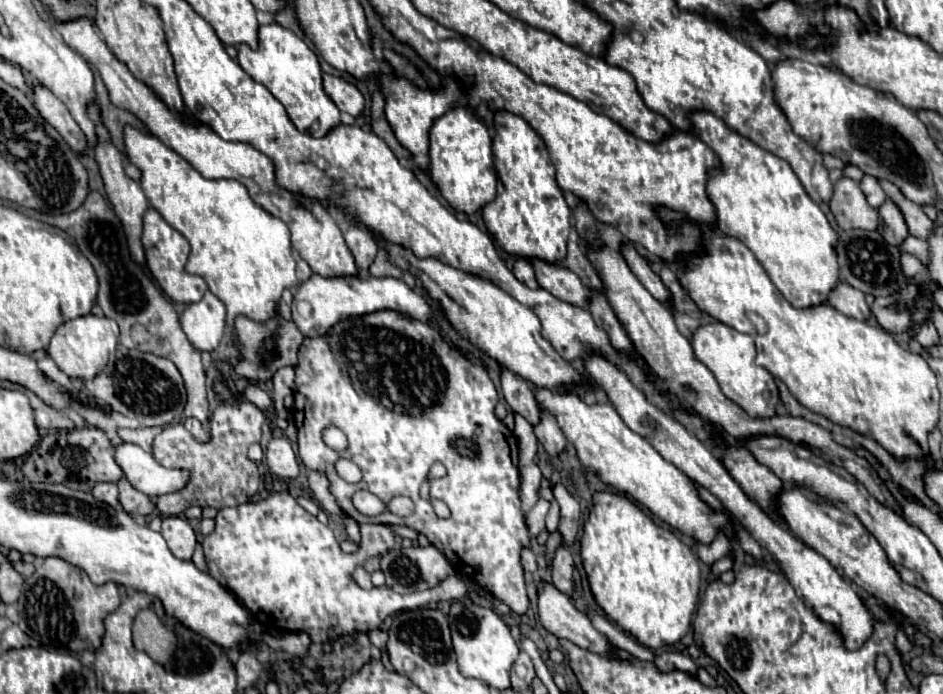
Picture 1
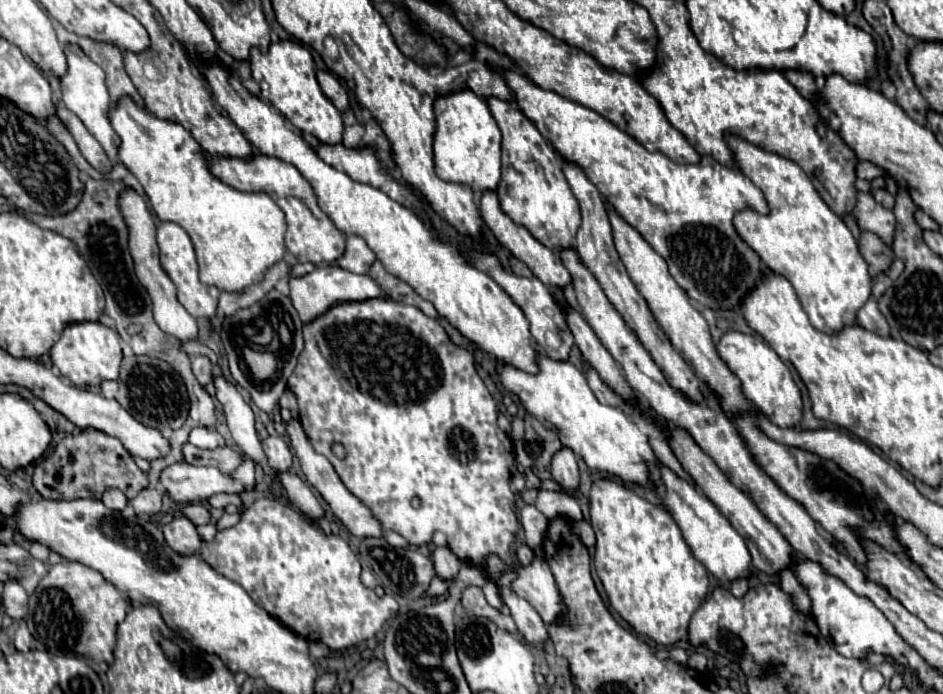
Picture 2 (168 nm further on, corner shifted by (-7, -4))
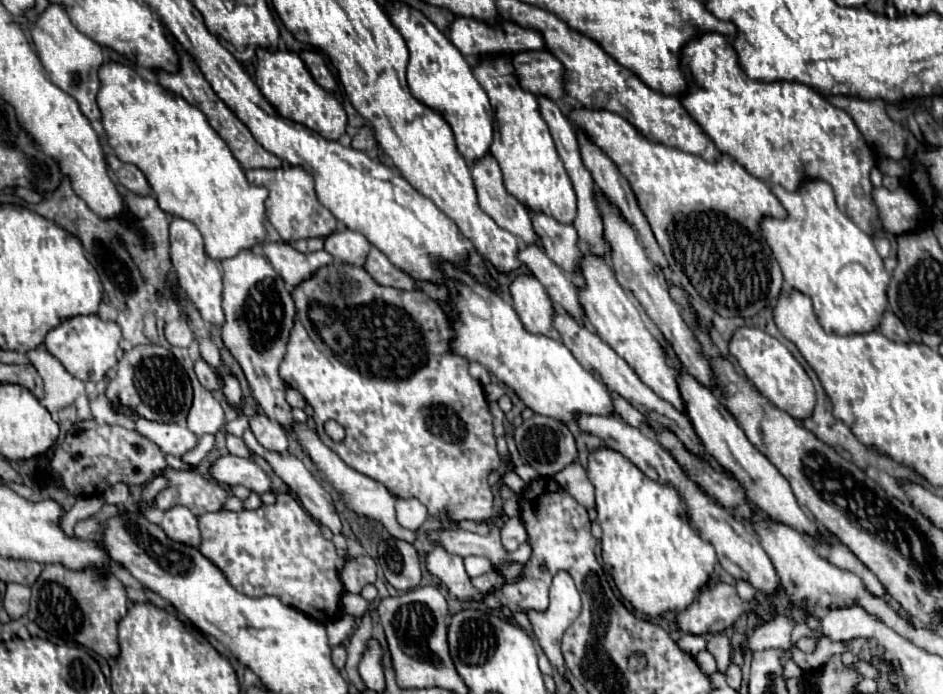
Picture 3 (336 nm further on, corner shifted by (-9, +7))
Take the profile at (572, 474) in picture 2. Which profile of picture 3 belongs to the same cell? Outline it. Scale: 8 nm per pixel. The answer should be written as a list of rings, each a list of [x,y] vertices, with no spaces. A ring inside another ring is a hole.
[[[573,462],[571,466],[563,468],[559,474],[553,474],[553,480],[563,486],[581,506],[593,508],[595,506],[595,488],[587,478],[585,468],[579,462]]]

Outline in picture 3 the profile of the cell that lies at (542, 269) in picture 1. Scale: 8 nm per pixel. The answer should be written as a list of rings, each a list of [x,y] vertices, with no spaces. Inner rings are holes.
[[[485,154],[483,158],[475,160],[473,166],[471,166],[471,176],[473,176],[473,182],[475,182],[475,188],[477,188],[477,196],[479,196],[479,206],[501,226],[505,228],[507,232],[515,234],[519,240],[523,240],[525,244],[537,244],[539,238],[535,238],[535,232],[531,230],[531,216],[529,216],[529,210],[515,198],[507,192],[505,184],[503,184],[503,174],[501,174],[501,168],[497,164],[497,160],[491,156],[491,154]]]

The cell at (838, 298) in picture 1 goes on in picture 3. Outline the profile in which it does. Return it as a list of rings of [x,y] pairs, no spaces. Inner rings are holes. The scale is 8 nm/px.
[[[887,310],[883,314],[883,322],[879,326],[879,332],[883,336],[887,336],[889,340],[893,340],[893,342],[913,342],[907,328],[903,326],[903,322],[891,310]]]

